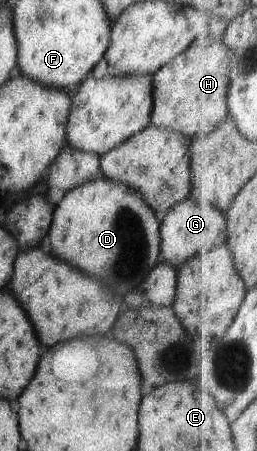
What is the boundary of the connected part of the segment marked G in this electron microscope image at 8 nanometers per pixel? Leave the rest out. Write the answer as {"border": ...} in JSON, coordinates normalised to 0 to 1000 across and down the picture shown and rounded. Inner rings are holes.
{"border":[[[720,439],[665,466],[626,488],[623,510],[623,574],[634,585],[650,581],[673,590],[685,601],[704,594],[704,585],[735,572],[751,572],[759,559],[837,554],[868,541],[883,541],[891,528],[891,490],[887,477],[860,470],[833,452],[782,452],[751,448],[743,439]]]}

